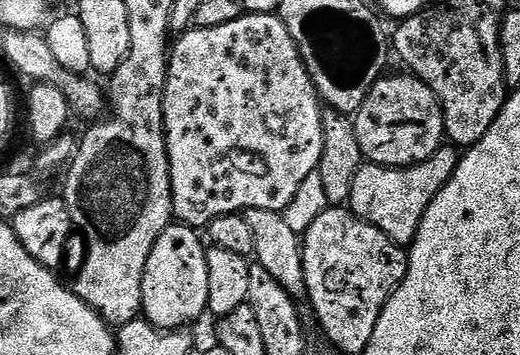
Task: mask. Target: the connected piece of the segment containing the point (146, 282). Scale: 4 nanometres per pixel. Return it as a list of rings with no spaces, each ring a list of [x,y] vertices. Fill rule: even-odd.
[[[172,223],[156,239],[156,247],[148,255],[148,263],[144,267],[142,280],[142,313],[145,320],[151,321],[158,329],[186,329],[193,321],[198,321],[202,313],[207,312],[208,303],[208,259],[207,246],[202,245],[199,230],[191,229],[189,225]]]

